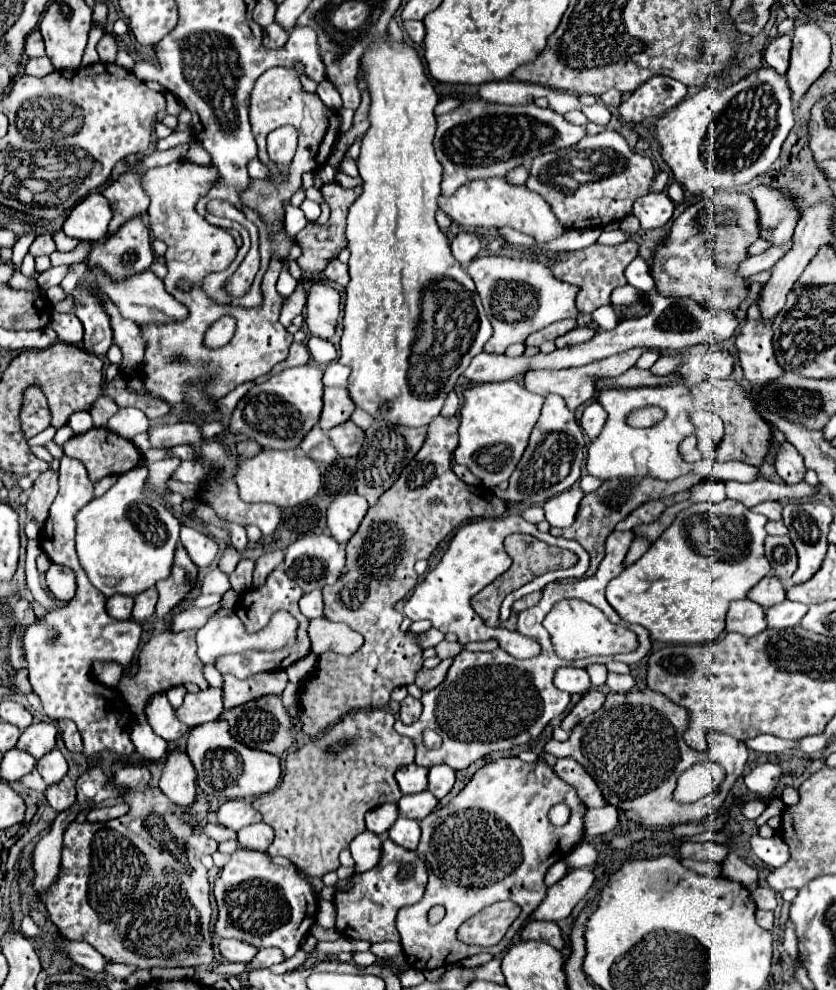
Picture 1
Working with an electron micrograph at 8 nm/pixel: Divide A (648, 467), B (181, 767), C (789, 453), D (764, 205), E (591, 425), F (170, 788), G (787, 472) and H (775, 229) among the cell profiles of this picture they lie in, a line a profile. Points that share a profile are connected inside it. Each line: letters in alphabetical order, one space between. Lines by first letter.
A
B F
C G
D H
E

